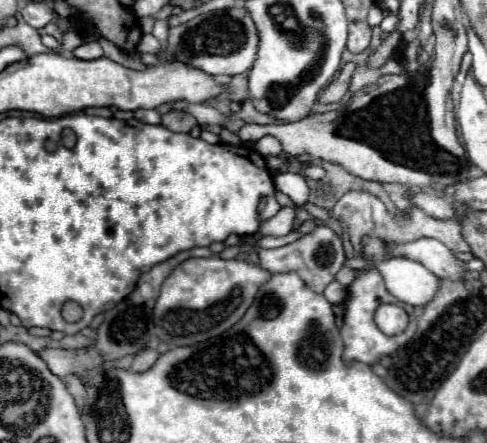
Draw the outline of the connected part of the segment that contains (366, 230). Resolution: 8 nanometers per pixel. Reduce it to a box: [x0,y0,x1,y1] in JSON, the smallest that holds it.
[331,190,470,258]

